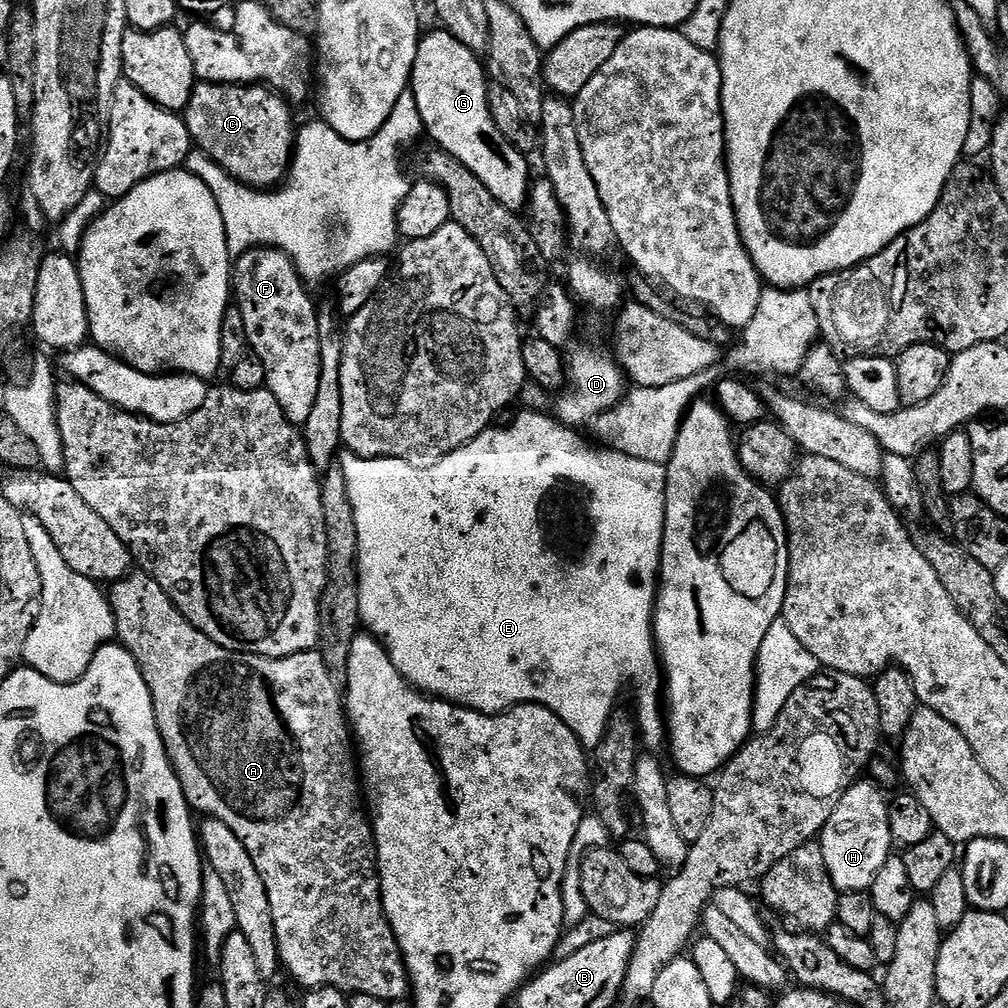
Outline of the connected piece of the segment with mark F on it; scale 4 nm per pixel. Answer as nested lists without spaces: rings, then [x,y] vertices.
[[[252,248],[246,254],[235,257],[234,267],[232,270],[232,282],[234,285],[234,304],[235,307],[242,310],[242,318],[246,321],[246,338],[248,339],[248,347],[262,362],[262,366],[266,366],[266,387],[270,394],[274,394],[274,398],[278,398],[278,406],[282,406],[282,410],[286,414],[286,418],[291,424],[303,426],[306,418],[310,418],[314,401],[318,395],[318,378],[320,377],[320,339],[318,338],[318,308],[312,305],[312,300],[308,297],[305,281],[301,280],[298,270],[294,266],[294,262],[285,254],[279,252],[277,248]]]

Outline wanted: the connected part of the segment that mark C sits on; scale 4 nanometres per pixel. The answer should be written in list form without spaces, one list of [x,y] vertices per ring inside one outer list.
[[[197,83],[186,109],[192,143],[235,180],[257,190],[271,190],[288,175],[296,143],[293,105],[267,86]]]

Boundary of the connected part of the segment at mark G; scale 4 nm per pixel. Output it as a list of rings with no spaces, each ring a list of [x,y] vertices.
[[[437,30],[423,37],[418,46],[418,54],[414,58],[410,91],[418,102],[418,114],[424,123],[424,132],[433,140],[435,147],[441,152],[450,154],[466,170],[470,170],[506,206],[511,212],[519,213],[527,205],[528,190],[530,187],[530,175],[528,176],[529,157],[519,152],[514,145],[498,130],[498,126],[492,121],[490,114],[490,102],[488,101],[488,86],[490,77],[482,63],[481,57],[472,52],[458,38],[450,33]]]

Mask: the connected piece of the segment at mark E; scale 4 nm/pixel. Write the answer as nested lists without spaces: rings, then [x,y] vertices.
[[[524,410],[521,416],[513,422],[509,428],[489,427],[487,432],[481,436],[476,436],[469,444],[463,444],[458,450],[443,456],[434,466],[419,468],[410,466],[410,462],[383,456],[382,458],[366,458],[365,456],[355,456],[353,452],[345,451],[339,457],[338,466],[346,478],[346,490],[350,490],[350,506],[354,506],[354,522],[358,526],[358,562],[357,570],[360,571],[360,618],[363,627],[371,635],[381,641],[384,649],[387,650],[389,658],[394,662],[394,666],[402,674],[402,678],[407,680],[413,688],[419,688],[421,692],[437,697],[441,700],[449,700],[452,704],[461,704],[463,708],[473,708],[475,712],[487,712],[489,714],[499,714],[515,708],[518,704],[540,704],[546,710],[550,710],[566,726],[570,726],[572,733],[580,739],[580,747],[585,750],[594,750],[598,742],[604,737],[604,732],[608,729],[608,719],[612,717],[614,709],[617,707],[616,699],[620,696],[620,691],[627,684],[632,684],[636,691],[636,708],[634,707],[634,719],[638,725],[639,735],[642,737],[642,744],[648,750],[656,750],[659,744],[663,745],[666,740],[666,720],[662,715],[662,664],[658,659],[658,649],[654,639],[654,613],[656,611],[656,594],[658,591],[658,573],[660,571],[660,547],[664,541],[664,498],[658,494],[657,486],[662,486],[668,481],[668,470],[663,464],[654,462],[640,461],[638,458],[628,457],[624,453],[618,453],[609,447],[591,448],[582,437],[579,436],[575,427],[561,424],[559,420],[551,415],[545,414],[540,410]]]

